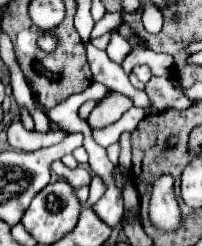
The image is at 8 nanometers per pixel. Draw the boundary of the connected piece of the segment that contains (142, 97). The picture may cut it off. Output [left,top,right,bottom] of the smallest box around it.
[87,43,159,115]

